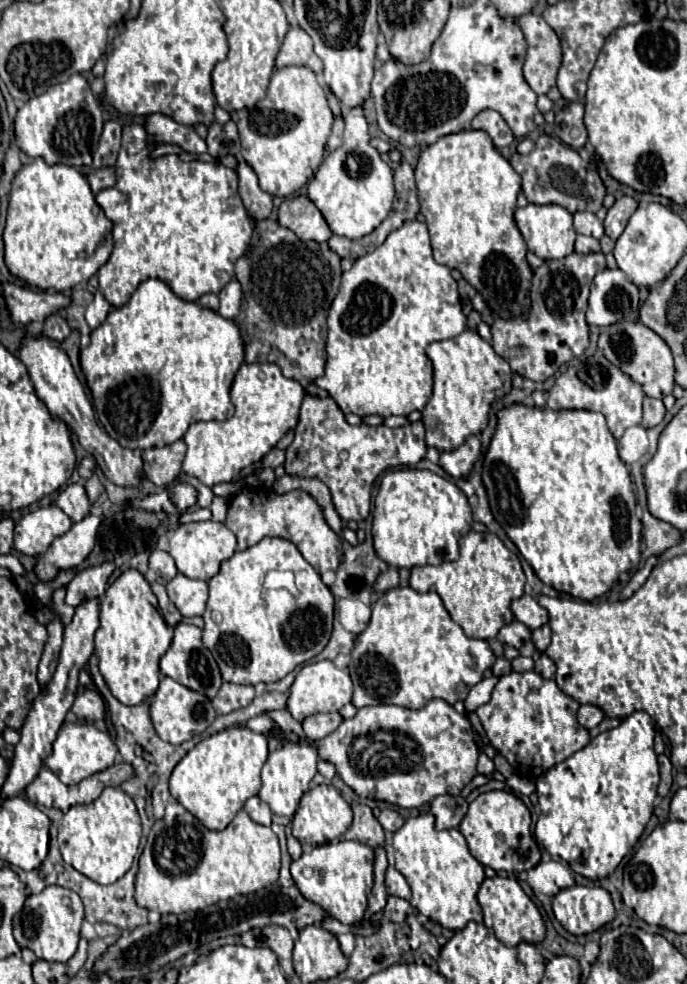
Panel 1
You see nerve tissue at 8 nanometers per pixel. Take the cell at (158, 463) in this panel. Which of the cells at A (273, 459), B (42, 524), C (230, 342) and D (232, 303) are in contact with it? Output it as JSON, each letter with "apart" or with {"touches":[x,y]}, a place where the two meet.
{"A":"apart","B":"apart","C":{"touches":[163,445]},"D":"apart"}

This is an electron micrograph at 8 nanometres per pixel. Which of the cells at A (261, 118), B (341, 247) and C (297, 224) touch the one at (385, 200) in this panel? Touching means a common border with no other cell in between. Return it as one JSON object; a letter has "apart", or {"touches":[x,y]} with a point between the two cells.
{"A":{"touches":[316,170]},"B":{"touches":[345,236]},"C":{"touches":[320,212]}}

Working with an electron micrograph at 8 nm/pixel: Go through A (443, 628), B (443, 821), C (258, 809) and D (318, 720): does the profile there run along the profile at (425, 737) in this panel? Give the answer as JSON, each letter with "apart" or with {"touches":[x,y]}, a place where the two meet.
{"A":{"touches":[408,707]},"B":{"touches":[444,794]},"C":"apart","D":{"touches":[330,732]}}

